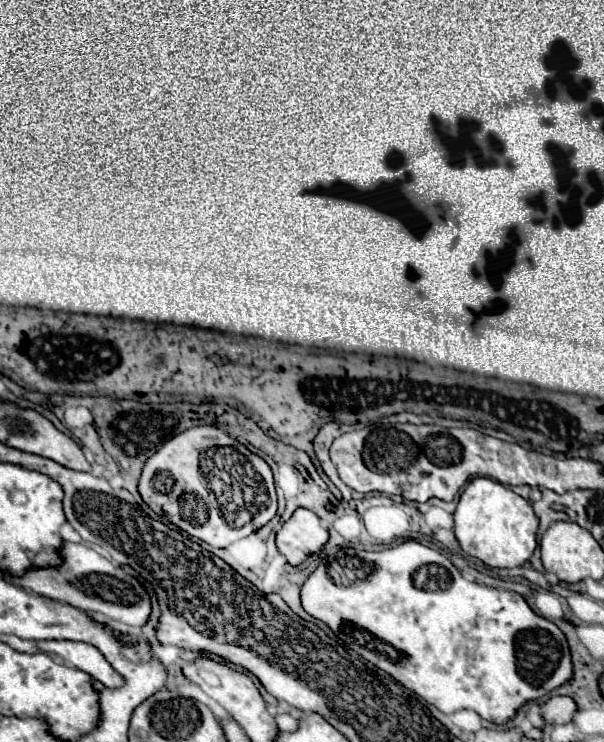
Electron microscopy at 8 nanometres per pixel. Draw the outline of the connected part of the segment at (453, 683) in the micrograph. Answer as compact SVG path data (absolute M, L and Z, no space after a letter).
M405 541L397 547L391 547L391 549L385 549L385 551L379 551L379 553L345 549L345 551L339 551L337 555L333 555L333 557L323 559L319 563L319 567L311 573L311 577L305 581L305 585L301 589L301 603L303 603L303 609L311 617L327 623L331 627L331 631L343 643L347 643L353 651L357 651L361 657L371 661L375 667L383 669L395 681L399 681L407 689L415 691L419 697L423 697L427 703L435 705L439 711L443 711L447 715L451 715L455 711L461 711L461 709L471 709L471 711L479 713L483 719L487 719L495 725L505 725L517 715L517 711L525 703L535 701L539 697L545 697L549 691L561 687L563 683L567 683L573 677L573 663L571 663L569 645L567 645L567 639L565 639L563 631L555 623L551 623L549 619L543 619L537 613L533 613L531 607L527 605L527 601L515 591L493 589L493 587L485 587L485 585L467 581L445 555L441 555L439 551L435 551L431 547L425 547L417 541Z

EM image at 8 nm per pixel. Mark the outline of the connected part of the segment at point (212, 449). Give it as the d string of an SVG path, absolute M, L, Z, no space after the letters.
M215 425L191 427L169 439L143 467L139 479L139 493L143 501L157 513L167 517L187 535L197 537L213 547L229 547L233 541L247 537L277 513L277 495L273 487L271 467L245 445L233 441L227 431Z

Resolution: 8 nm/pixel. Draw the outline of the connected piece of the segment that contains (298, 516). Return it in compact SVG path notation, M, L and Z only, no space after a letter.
M297 509L293 517L285 521L277 533L277 549L293 567L307 561L309 555L321 551L321 547L327 541L327 529L321 525L319 517L309 509Z

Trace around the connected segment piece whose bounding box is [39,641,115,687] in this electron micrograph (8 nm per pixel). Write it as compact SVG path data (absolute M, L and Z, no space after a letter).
M41 641L39 647L45 653L55 653L63 657L65 663L89 673L105 687L115 687L115 679L113 679L115 671L101 655L101 651L97 651L97 647L89 643L77 643L77 641Z

